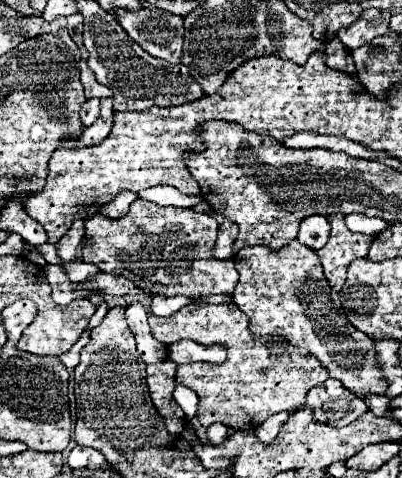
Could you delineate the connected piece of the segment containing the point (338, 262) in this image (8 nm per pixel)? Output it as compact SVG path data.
M342 213L328 215L328 223L330 223L330 239L320 251L316 251L316 255L320 257L328 283L332 285L334 291L340 291L346 281L348 265L354 259L368 255L368 247L374 237L364 233L350 233L350 229L346 229Z

